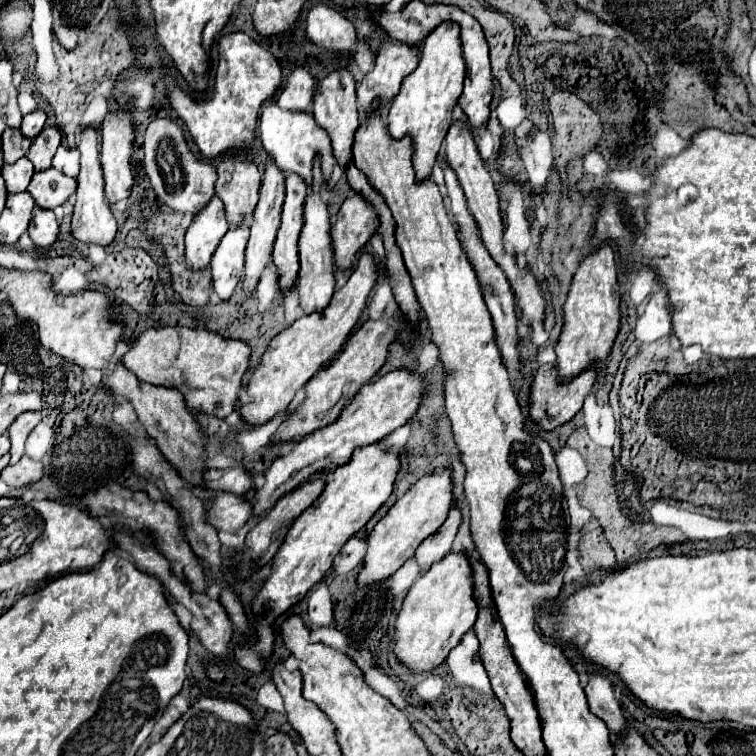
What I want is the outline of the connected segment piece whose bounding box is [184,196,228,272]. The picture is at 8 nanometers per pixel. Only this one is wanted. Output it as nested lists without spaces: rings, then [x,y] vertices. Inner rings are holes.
[[[214,196],[208,208],[194,216],[192,226],[186,230],[186,268],[190,272],[206,270],[226,232],[226,214],[218,196]]]

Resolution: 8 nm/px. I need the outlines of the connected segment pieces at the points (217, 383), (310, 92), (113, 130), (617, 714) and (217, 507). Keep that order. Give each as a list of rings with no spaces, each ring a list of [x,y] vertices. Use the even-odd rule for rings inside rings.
[[[150,328],[142,332],[130,346],[130,350],[120,358],[122,364],[138,376],[140,382],[154,386],[178,388],[190,410],[206,412],[218,418],[226,418],[238,392],[242,388],[242,374],[248,368],[250,348],[240,340],[224,340],[208,330],[192,328]]]
[[[296,68],[290,78],[286,80],[280,96],[278,106],[282,110],[292,112],[312,112],[312,98],[314,98],[314,78],[304,68]]]
[[[126,110],[110,112],[102,126],[102,172],[104,190],[110,204],[126,200],[134,186],[134,176],[130,170],[134,128],[130,114]]]
[[[592,674],[592,678],[588,680],[588,686],[586,686],[586,698],[588,698],[590,712],[606,722],[606,726],[610,730],[610,740],[612,740],[612,744],[616,744],[616,740],[626,730],[626,718],[620,710],[618,700],[614,698],[610,680],[604,678],[602,674]]]
[[[216,492],[206,506],[206,522],[222,532],[236,532],[252,518],[252,504],[232,492]]]

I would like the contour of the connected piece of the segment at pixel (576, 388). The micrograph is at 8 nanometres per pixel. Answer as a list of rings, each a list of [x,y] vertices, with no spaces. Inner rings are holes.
[[[542,364],[530,384],[530,418],[534,424],[538,424],[542,430],[554,430],[568,422],[580,408],[584,398],[590,394],[596,380],[596,370],[590,368],[576,376],[574,382],[558,382],[558,370],[554,364]]]

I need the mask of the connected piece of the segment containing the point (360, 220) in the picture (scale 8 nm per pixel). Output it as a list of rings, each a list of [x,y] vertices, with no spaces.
[[[354,194],[354,198],[346,200],[330,228],[334,268],[348,270],[354,262],[354,256],[364,248],[376,228],[378,216],[362,196]]]

